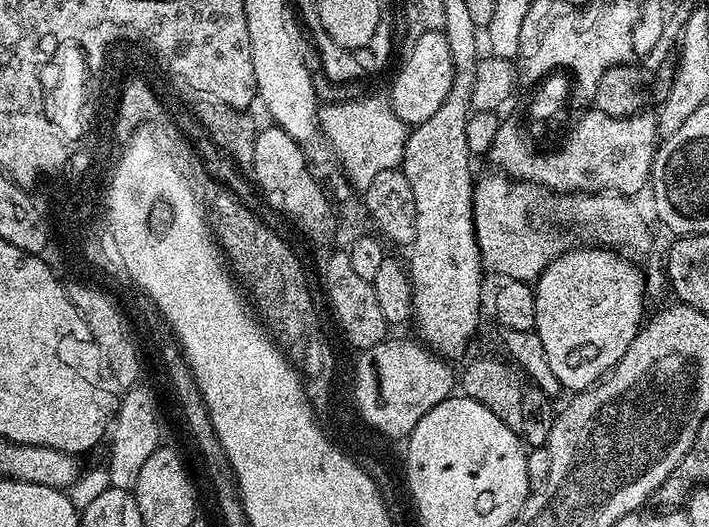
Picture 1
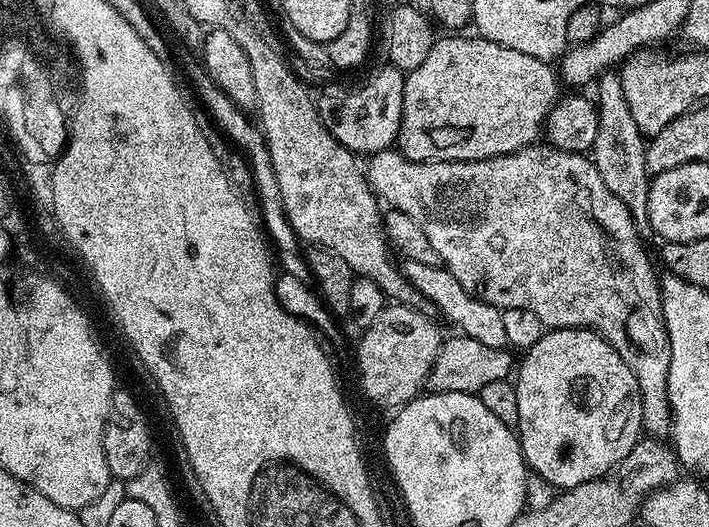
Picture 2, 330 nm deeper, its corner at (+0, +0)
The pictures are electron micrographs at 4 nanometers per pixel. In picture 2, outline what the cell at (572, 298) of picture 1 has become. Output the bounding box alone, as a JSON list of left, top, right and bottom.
[514,328,644,490]

